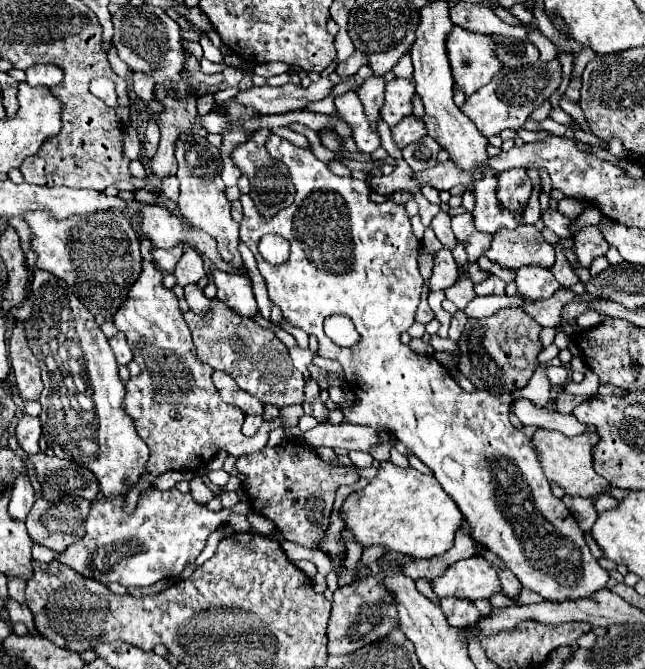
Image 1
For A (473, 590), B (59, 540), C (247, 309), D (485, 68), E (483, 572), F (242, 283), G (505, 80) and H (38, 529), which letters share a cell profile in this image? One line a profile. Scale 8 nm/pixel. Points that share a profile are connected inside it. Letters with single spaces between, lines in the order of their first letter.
A E
B H
C F
D
G

